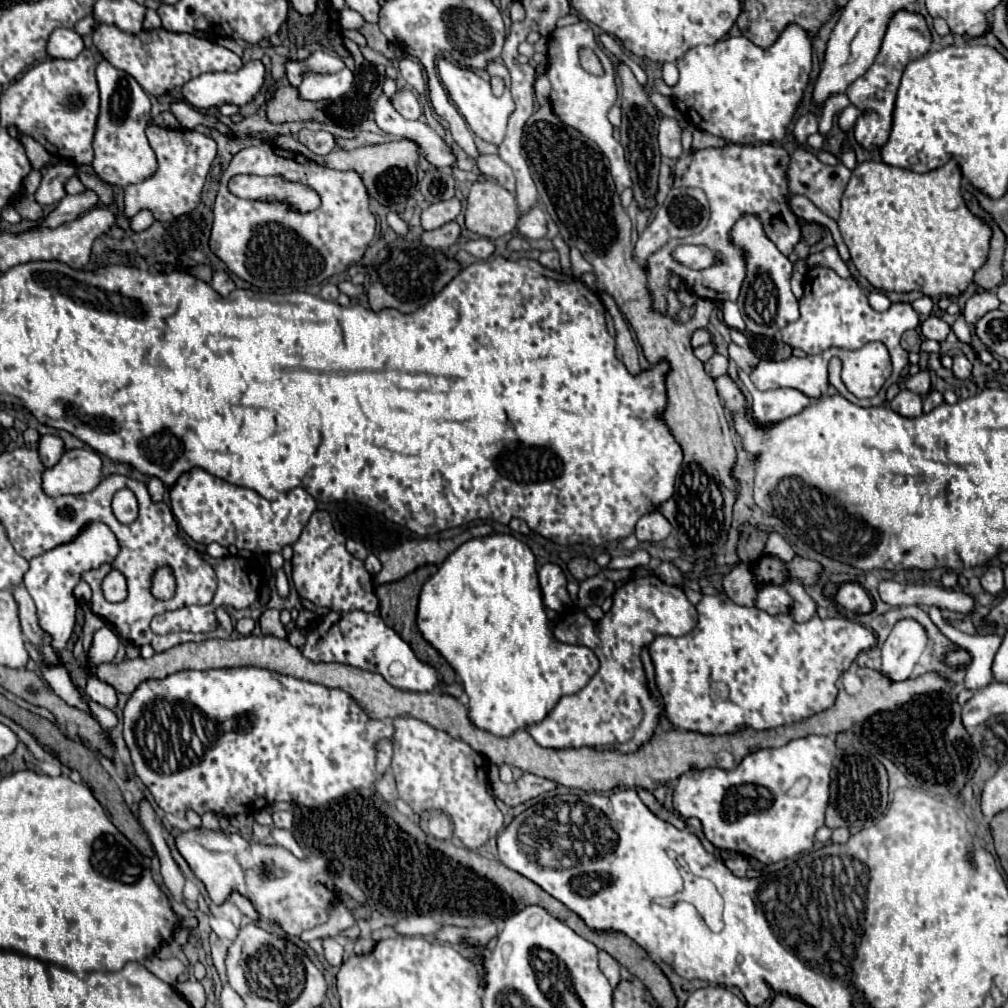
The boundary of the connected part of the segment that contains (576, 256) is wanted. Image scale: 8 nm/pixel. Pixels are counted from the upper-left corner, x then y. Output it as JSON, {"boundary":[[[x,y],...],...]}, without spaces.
{"boundary":[[[578,249],[570,251],[570,261],[572,261],[572,275],[576,275],[576,277],[582,277],[584,273],[592,271],[592,265],[582,257],[582,253]]]}

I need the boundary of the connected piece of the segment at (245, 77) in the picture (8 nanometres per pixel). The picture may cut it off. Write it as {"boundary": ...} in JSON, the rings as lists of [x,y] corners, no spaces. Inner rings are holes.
{"boundary":[[[250,61],[234,73],[204,73],[182,87],[184,99],[198,107],[220,107],[226,103],[244,105],[254,99],[254,95],[264,85],[264,65],[260,61]]]}

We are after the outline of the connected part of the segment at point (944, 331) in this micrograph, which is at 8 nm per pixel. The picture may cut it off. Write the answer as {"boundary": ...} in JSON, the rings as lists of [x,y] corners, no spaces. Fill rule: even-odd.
{"boundary":[[[930,315],[930,317],[920,325],[920,329],[922,329],[922,335],[924,335],[926,339],[934,339],[934,341],[944,341],[946,335],[950,333],[950,325],[948,325],[946,321],[942,321],[940,317],[936,317],[936,315]]]}

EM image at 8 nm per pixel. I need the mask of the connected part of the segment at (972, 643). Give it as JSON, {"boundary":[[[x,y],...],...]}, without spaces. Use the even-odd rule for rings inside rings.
{"boundary":[[[932,607],[928,613],[930,613],[932,623],[942,631],[944,637],[956,639],[958,645],[966,647],[972,653],[972,665],[966,669],[966,677],[964,677],[966,689],[978,691],[978,689],[986,687],[992,681],[992,661],[1002,643],[1002,635],[998,635],[998,633],[966,635],[966,633],[958,631],[956,627],[952,627],[950,623],[946,623],[942,619],[938,607]]]}

